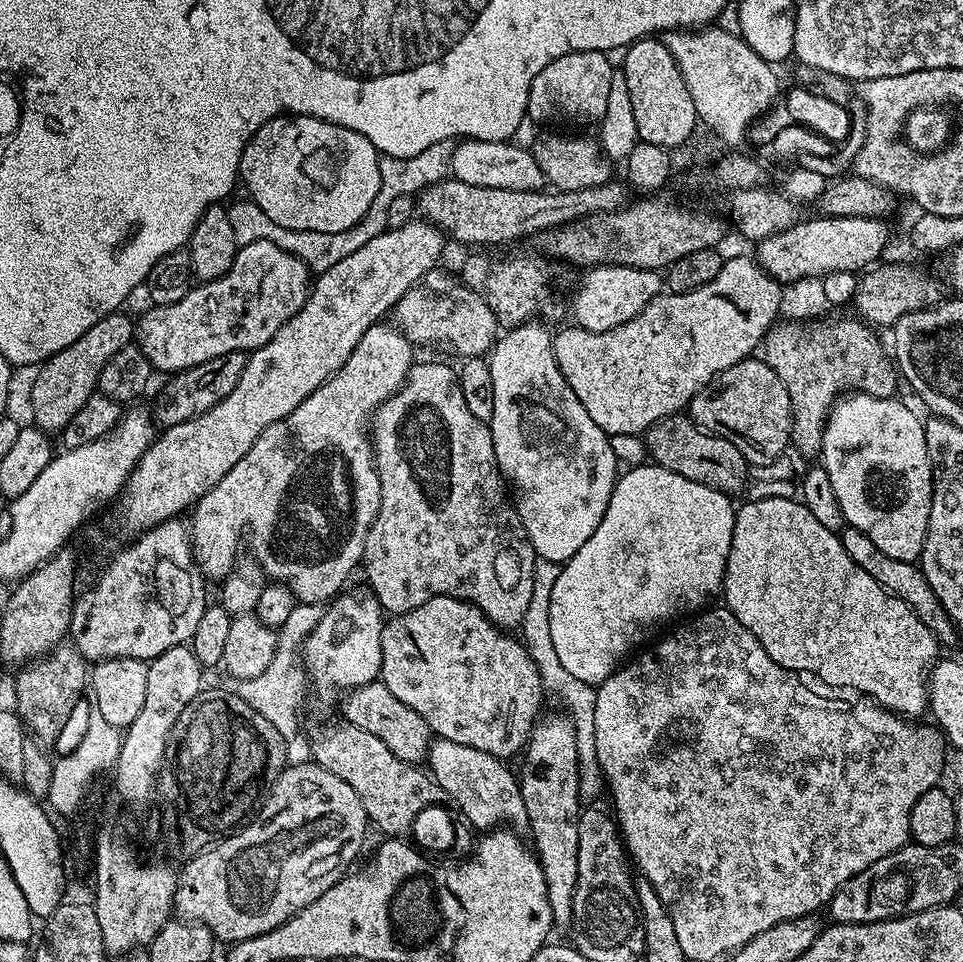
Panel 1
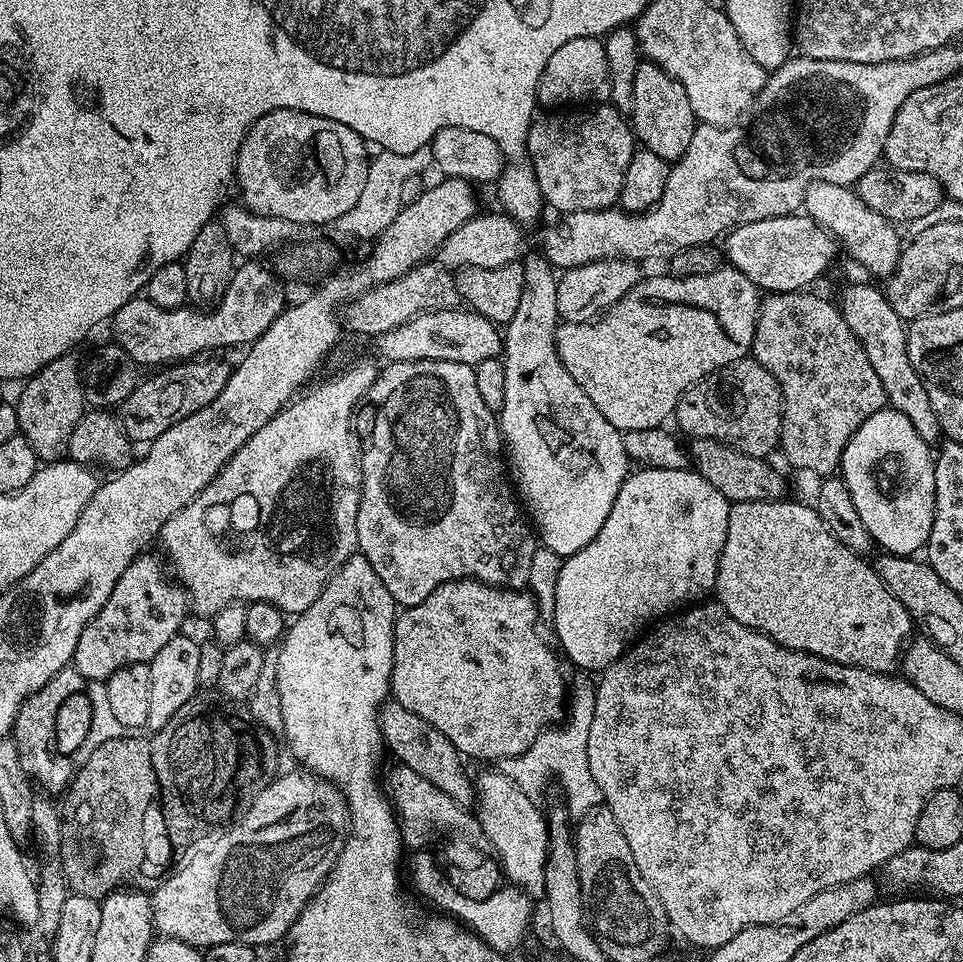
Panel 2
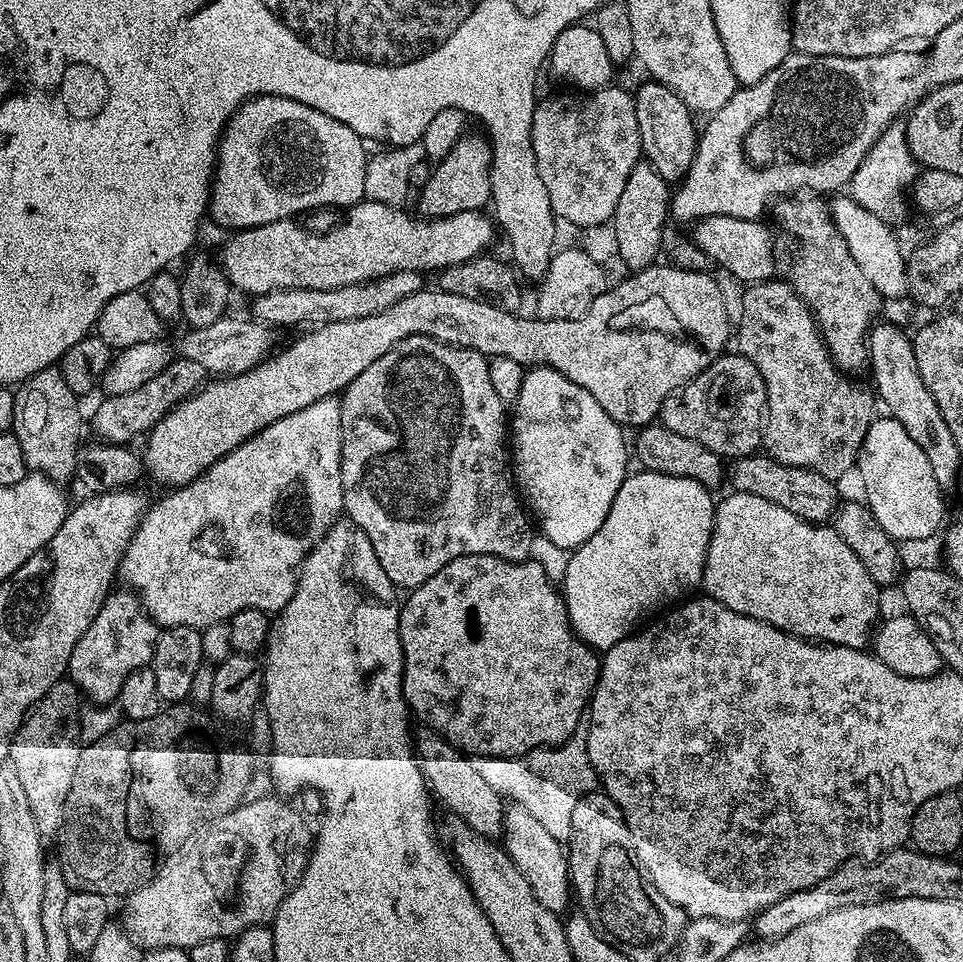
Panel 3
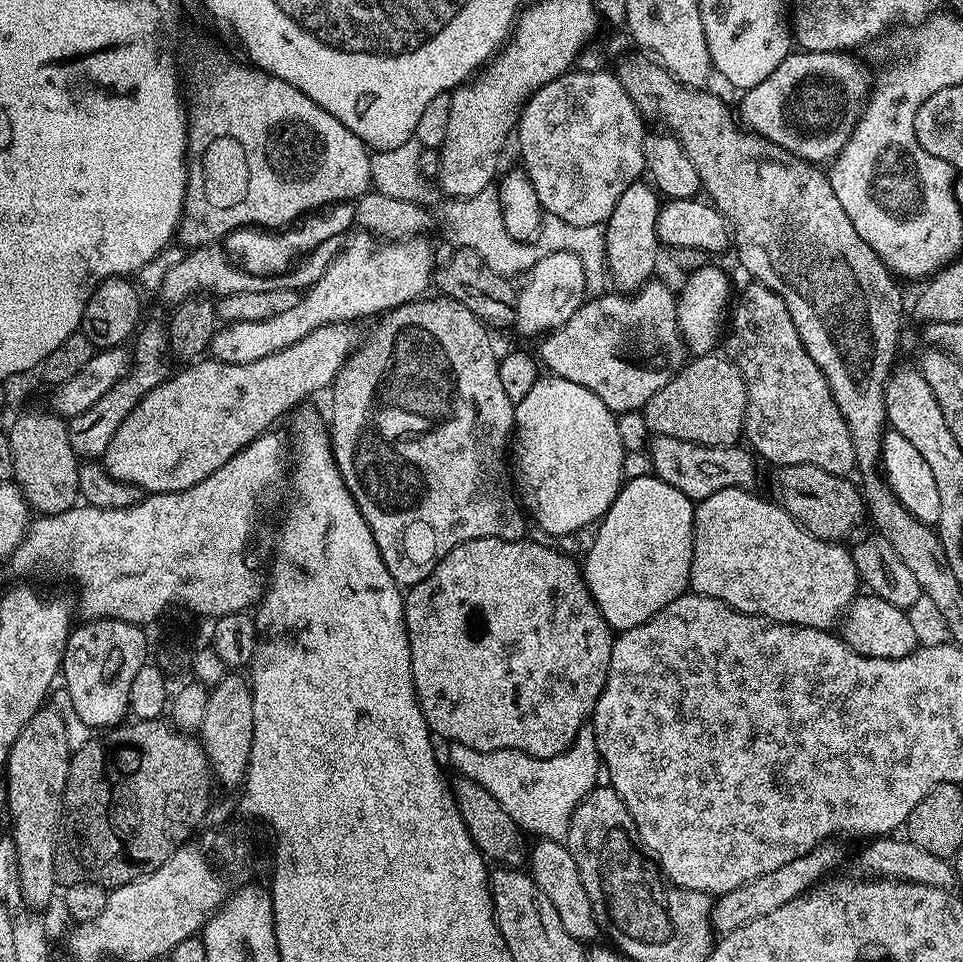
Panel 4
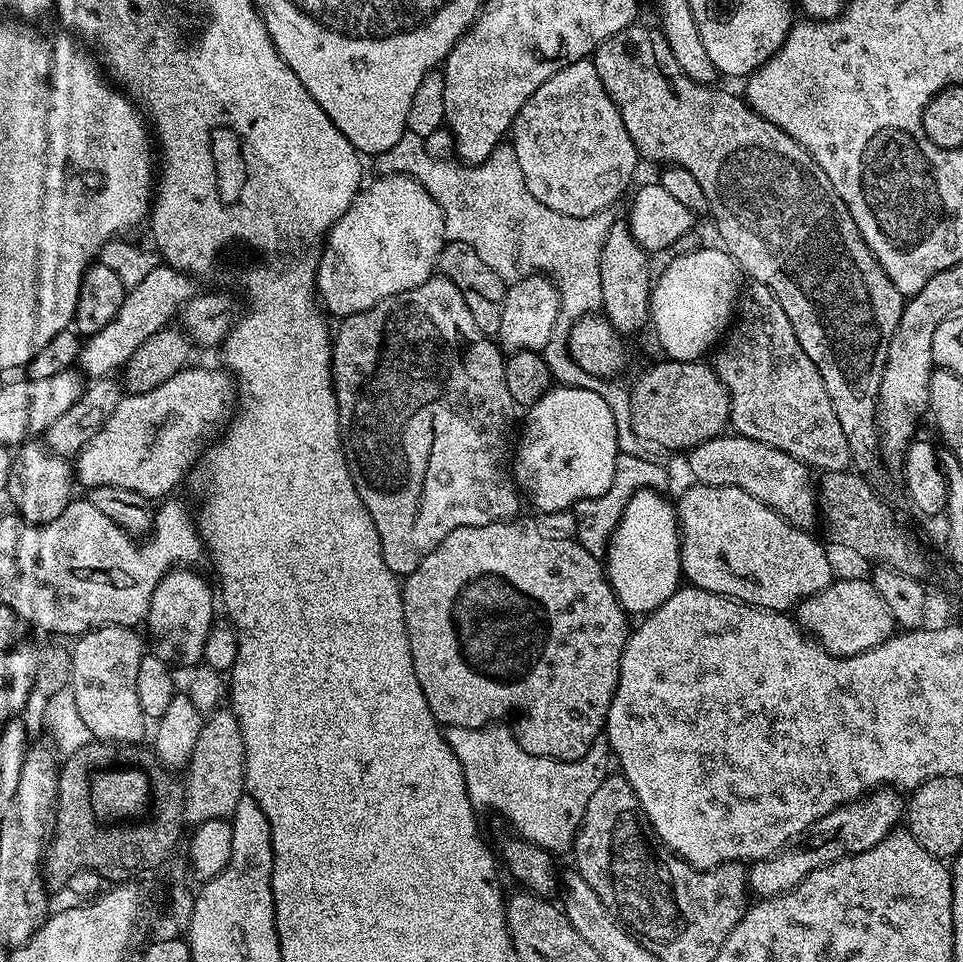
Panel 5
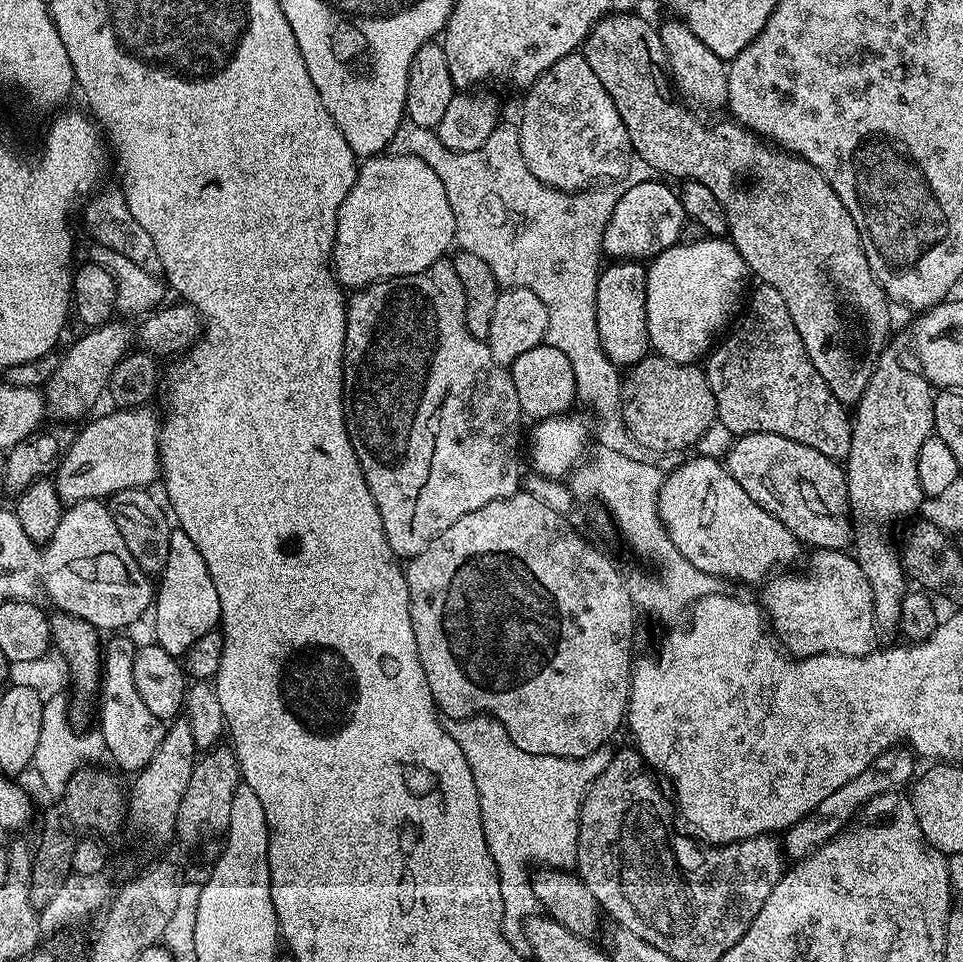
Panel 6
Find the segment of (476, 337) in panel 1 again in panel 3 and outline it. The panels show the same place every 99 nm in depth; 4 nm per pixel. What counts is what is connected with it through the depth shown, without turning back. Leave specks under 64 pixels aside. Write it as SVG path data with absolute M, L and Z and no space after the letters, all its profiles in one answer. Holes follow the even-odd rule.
M395 272L378 280L368 280L365 284L342 286L338 290L274 290L251 301L251 315L260 323L276 330L296 328L299 324L319 326L330 322L346 322L354 318L370 318L372 314L378 314L394 306L396 302L402 302L402 298L410 298L410 294L419 292L422 287L420 280L422 276L419 272Z

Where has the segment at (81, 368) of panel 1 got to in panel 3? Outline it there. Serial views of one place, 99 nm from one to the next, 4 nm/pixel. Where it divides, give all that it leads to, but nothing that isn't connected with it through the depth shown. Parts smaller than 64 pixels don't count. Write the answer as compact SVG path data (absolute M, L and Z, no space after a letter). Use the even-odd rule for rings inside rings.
M53 366L24 381L15 389L15 393L11 433L22 445L22 458L26 458L29 469L57 482L72 480L76 475L76 453L82 445L81 401L76 392L66 386L66 378L62 378L59 367Z

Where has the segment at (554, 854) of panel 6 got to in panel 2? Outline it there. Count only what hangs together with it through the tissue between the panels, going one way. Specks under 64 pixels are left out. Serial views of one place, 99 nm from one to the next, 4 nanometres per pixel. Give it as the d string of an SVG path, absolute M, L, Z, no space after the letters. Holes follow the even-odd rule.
M576 675L580 676L574 677L573 680L571 677L570 680L570 703L567 705L563 723L547 728L522 754L499 761L498 768L525 794L533 798L540 798L547 790L548 783L557 776L564 787L564 796L568 799L566 807L569 817L583 818L593 808L601 807L604 795L602 790L598 790L598 782L594 782L594 774L590 774L590 758L586 754L586 746L590 742L590 722L594 722L596 684L588 681L587 675Z

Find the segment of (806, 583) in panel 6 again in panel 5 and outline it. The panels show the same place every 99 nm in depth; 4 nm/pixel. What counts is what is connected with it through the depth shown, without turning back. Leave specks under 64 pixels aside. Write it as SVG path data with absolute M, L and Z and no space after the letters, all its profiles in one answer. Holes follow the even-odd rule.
M833 579L817 596L801 601L794 612L795 619L807 635L815 638L831 656L857 656L884 644L894 635L890 608L882 602L882 594L871 579Z

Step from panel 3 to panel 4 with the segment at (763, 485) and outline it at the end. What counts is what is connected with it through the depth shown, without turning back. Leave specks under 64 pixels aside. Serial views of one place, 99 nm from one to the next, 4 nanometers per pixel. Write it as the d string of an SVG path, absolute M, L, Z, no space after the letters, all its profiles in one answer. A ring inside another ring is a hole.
M785 464L777 467L775 472L780 507L819 540L843 541L843 536L851 537L857 531L855 528L859 526L860 519L865 519L866 501L861 489L857 485L855 488L848 476L835 476L809 464Z

